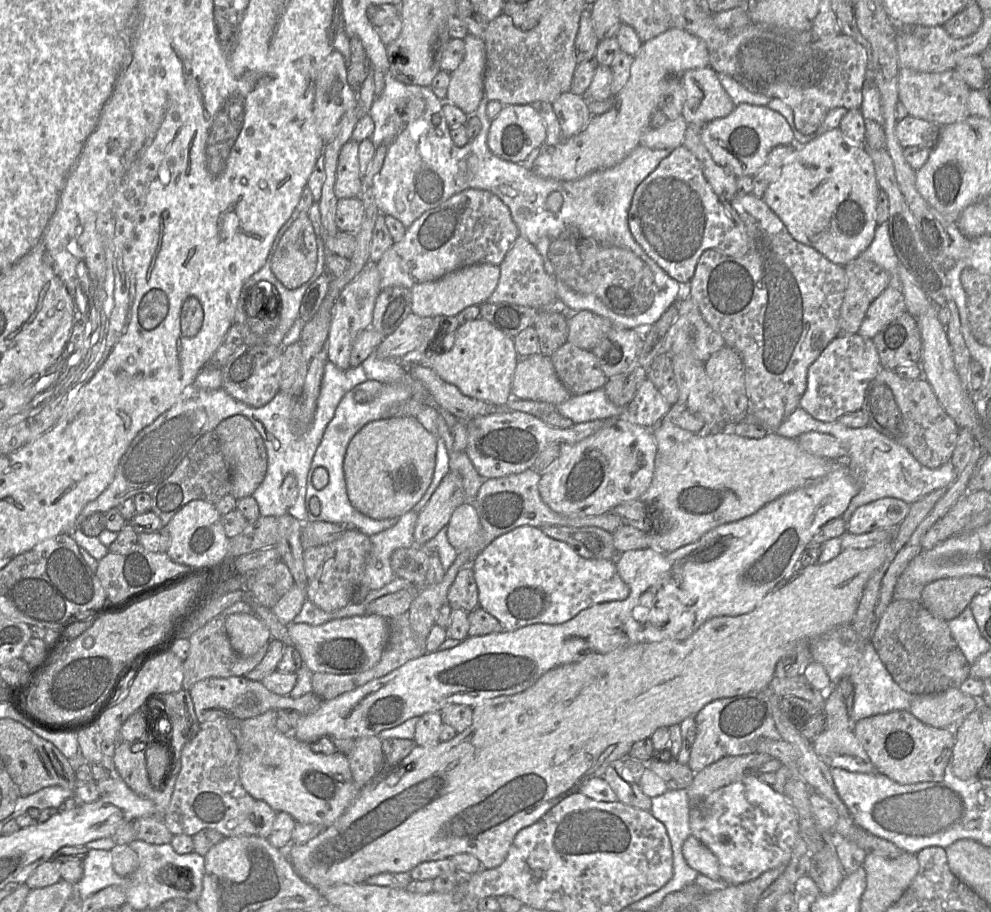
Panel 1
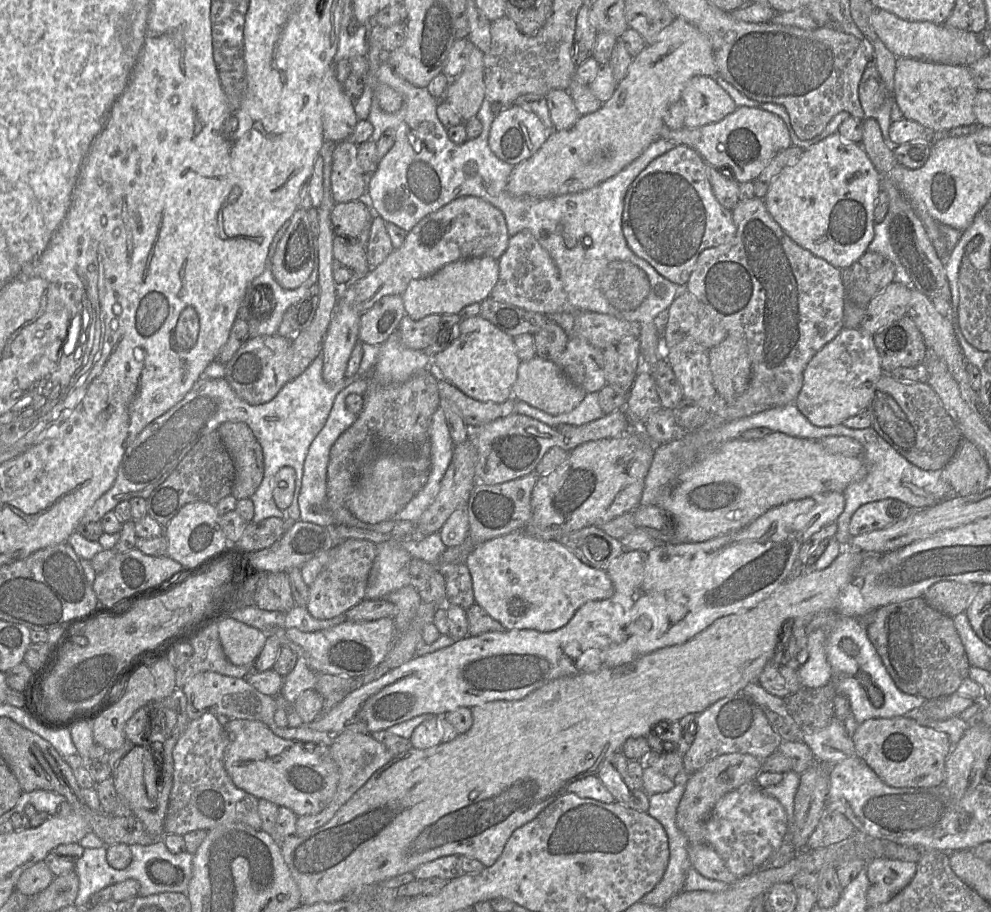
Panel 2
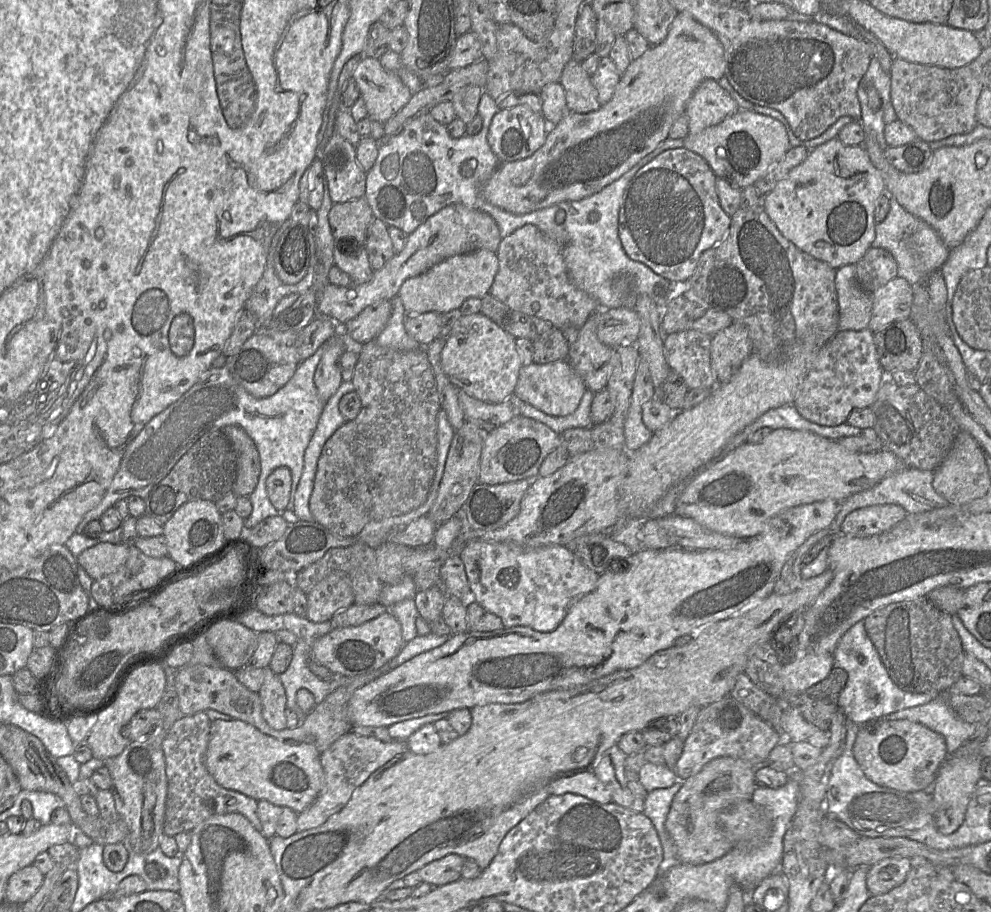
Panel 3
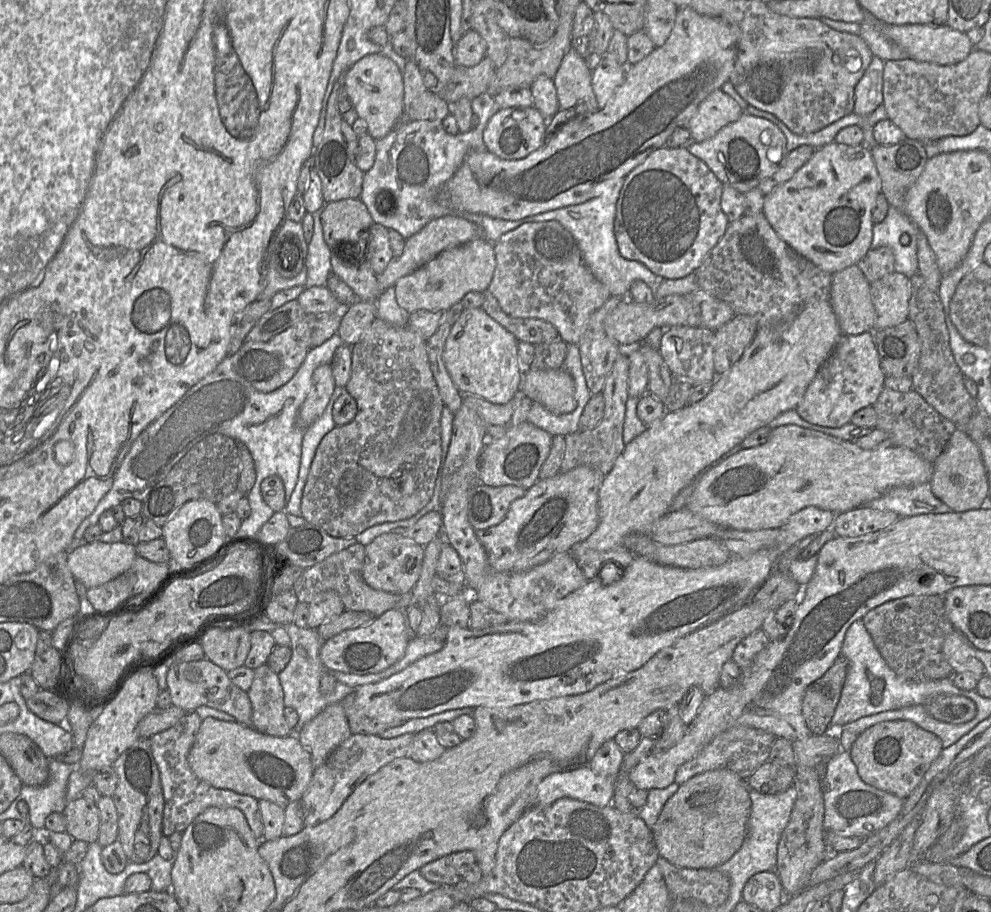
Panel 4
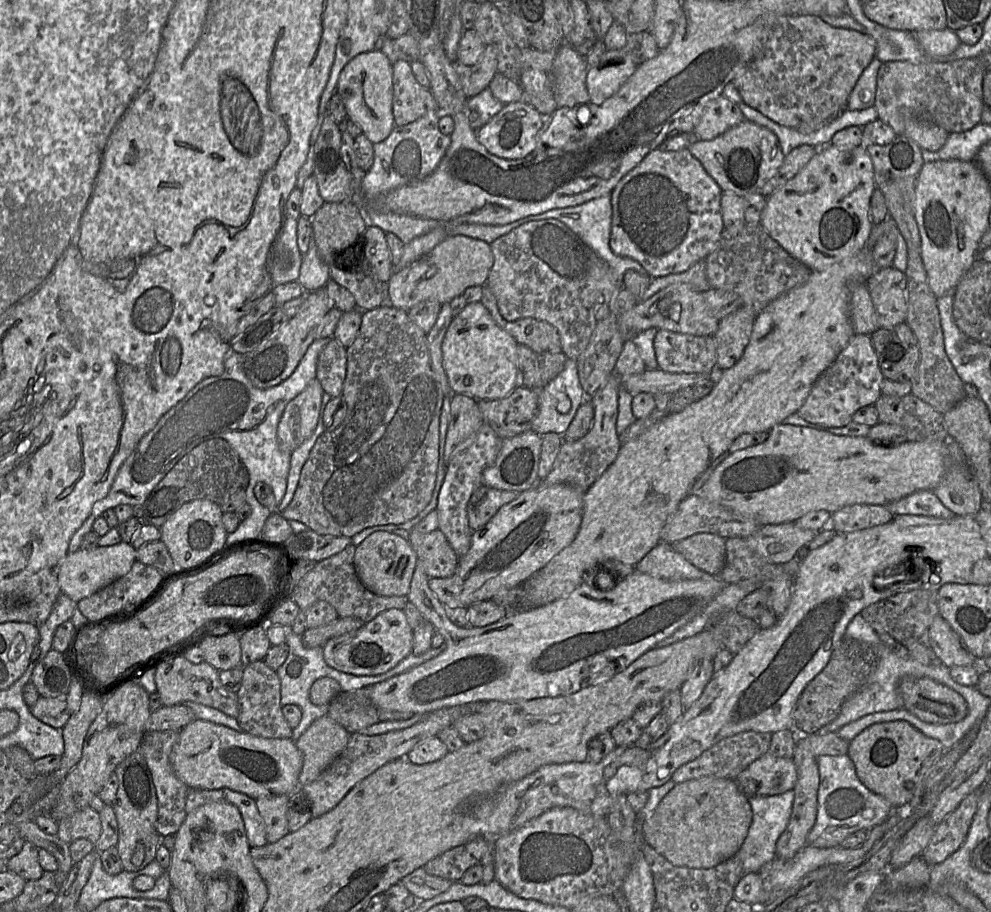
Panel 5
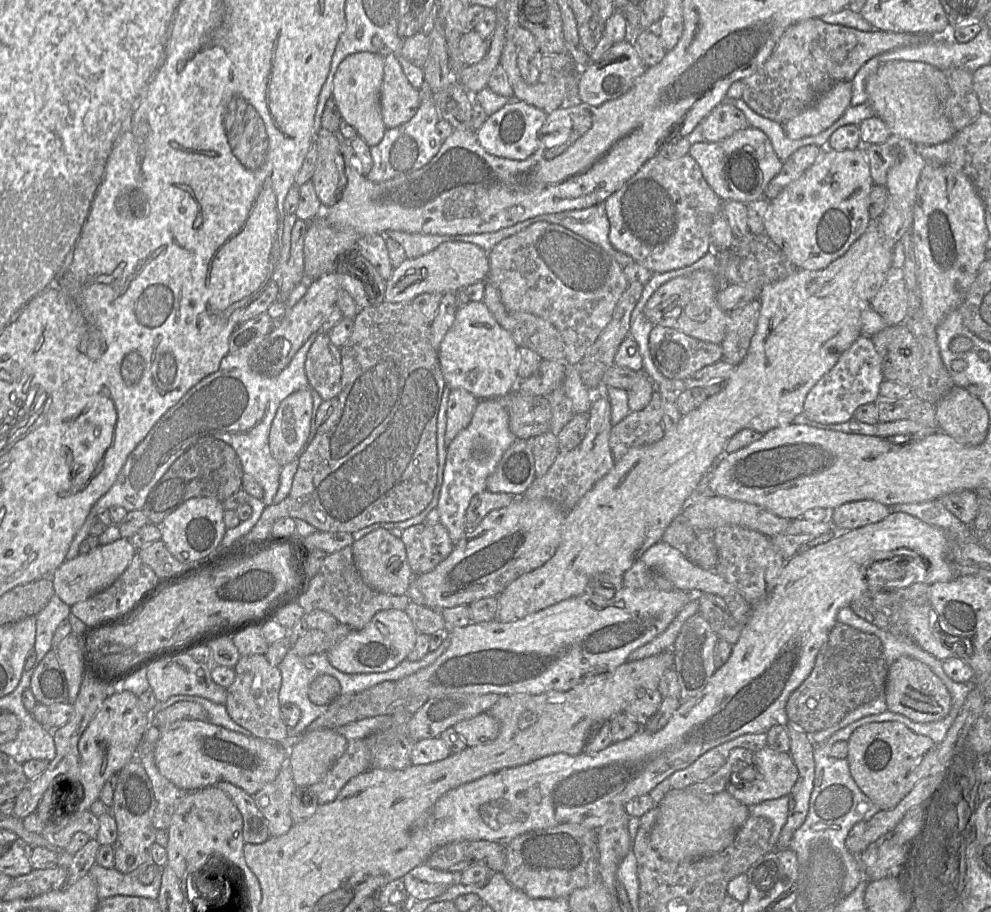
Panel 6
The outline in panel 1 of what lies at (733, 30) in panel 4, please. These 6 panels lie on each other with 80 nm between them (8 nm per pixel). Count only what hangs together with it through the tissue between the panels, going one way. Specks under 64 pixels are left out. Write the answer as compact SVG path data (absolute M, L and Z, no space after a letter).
M671 26L660 35L642 43L640 49L633 56L630 77L625 86L614 95L614 105L605 113L592 116L586 128L579 134L563 139L553 148L542 147L528 162L530 169L544 179L573 181L580 179L594 171L615 166L625 159L638 145L642 134L650 128L650 118L658 109L662 91L662 82L670 75L680 76L690 69L709 67L709 54L706 44L689 32Z

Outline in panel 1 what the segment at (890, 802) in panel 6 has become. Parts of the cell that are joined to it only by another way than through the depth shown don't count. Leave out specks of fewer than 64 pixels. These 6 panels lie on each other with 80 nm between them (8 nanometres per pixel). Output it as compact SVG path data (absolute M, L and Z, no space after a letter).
M896 710L853 722L853 732L868 754L875 770L904 785L941 782L948 774L948 764L955 745L955 729L942 729L919 720L909 710Z

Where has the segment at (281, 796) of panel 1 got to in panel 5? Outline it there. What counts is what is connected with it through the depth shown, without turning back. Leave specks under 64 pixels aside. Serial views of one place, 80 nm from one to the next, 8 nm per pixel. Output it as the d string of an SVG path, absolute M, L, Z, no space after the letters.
M195 719L179 731L170 763L177 778L191 788L229 788L256 800L297 792L302 755L292 739L263 738Z

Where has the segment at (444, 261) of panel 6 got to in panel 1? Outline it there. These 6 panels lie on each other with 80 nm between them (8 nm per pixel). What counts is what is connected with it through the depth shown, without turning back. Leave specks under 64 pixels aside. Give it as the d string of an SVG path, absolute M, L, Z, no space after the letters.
M481 263L450 272L438 280L415 284L411 288L412 313L421 317L456 316L469 306L486 302L497 287L499 278L498 265Z

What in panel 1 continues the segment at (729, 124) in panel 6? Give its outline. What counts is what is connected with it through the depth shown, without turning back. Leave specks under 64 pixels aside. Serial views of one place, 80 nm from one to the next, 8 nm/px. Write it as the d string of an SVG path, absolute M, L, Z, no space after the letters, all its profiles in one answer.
M710 66L686 70L680 76L685 91L682 116L688 124L709 123L726 117L735 108Z

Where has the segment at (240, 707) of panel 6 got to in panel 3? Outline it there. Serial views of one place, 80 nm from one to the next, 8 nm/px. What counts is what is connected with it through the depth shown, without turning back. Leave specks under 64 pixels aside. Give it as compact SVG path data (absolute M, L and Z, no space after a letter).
M268 667L264 669L264 681L258 691L262 703L262 716L272 729L283 730L287 728L286 693L279 675Z

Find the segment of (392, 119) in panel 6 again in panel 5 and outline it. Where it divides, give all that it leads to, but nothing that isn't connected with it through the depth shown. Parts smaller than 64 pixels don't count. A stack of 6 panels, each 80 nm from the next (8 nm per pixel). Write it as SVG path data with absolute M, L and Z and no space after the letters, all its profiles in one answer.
M397 60L392 64L392 72L395 126L409 124L428 112L438 111L432 92L418 83L409 62Z

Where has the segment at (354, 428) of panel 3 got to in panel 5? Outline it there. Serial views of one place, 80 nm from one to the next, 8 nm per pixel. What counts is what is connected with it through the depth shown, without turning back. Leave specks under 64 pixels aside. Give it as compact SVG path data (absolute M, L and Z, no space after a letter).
M379 306L363 312L359 332L347 348L347 372L341 396L346 403L346 415L342 423L332 431L325 431L315 442L302 467L295 494L289 505L280 512L286 520L296 520L320 535L352 537L362 530L378 525L403 524L416 517L428 505L436 483L439 462L439 424L444 393L430 364L425 333L413 322L408 311L394 306Z

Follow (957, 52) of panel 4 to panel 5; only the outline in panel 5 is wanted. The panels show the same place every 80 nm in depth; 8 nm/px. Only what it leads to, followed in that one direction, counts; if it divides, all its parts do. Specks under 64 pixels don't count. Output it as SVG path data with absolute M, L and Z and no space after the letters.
M922 30L910 32L930 58L941 58L952 54L962 43L956 32L943 30Z

